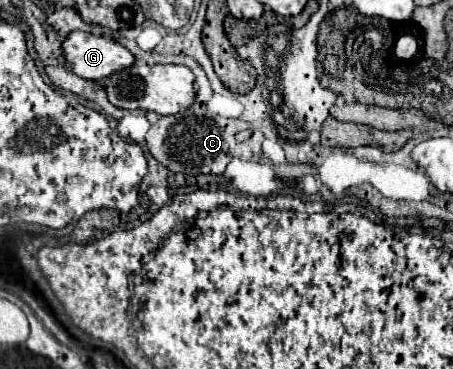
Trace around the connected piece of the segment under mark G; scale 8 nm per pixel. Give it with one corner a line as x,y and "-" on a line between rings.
71,31
61,43
61,51
71,71
91,81
105,79
113,71
127,69
135,63
135,57
123,45
85,31

